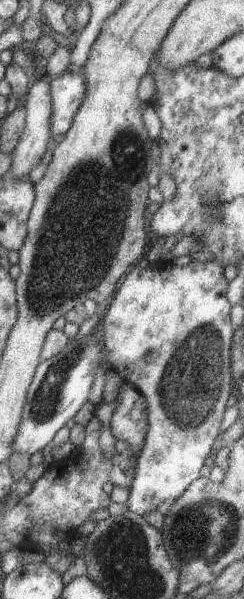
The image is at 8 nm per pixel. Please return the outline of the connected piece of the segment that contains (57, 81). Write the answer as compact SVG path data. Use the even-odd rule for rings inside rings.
M68 70L57 75L49 83L51 95L51 127L52 136L64 135L71 126L75 111L81 107L81 101L87 91L85 77L80 70Z

